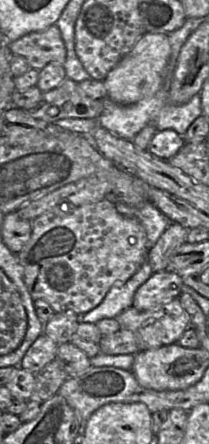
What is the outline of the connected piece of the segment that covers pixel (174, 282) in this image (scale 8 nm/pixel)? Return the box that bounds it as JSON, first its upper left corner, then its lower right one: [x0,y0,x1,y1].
[132,270,183,311]

